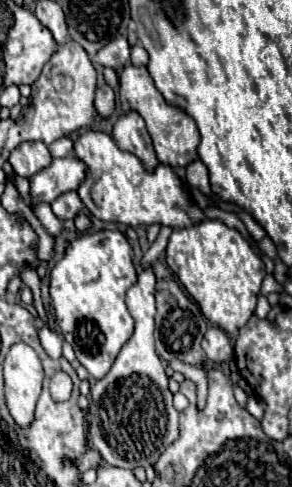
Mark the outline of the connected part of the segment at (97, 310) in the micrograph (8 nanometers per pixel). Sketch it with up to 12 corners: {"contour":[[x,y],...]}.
{"contour":[[121,231],[69,241],[49,273],[55,319],[95,379],[133,333]]}

